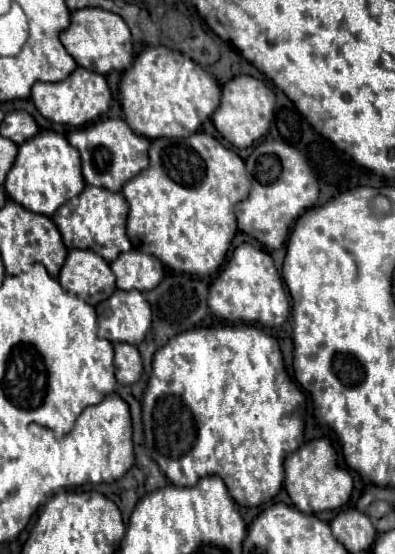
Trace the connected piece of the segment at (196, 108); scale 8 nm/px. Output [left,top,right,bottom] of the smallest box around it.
[120,45,220,139]

